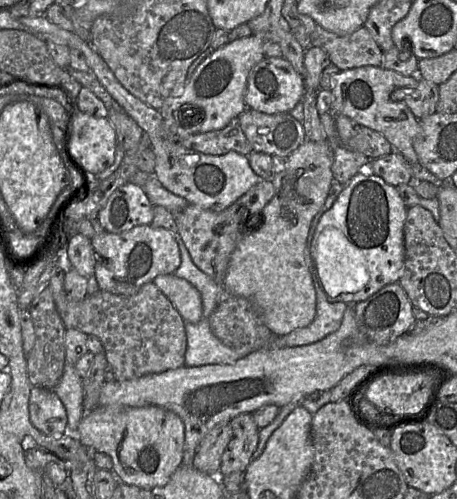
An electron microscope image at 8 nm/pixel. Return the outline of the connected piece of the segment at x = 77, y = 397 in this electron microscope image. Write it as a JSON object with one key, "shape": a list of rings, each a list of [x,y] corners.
{"shape":[[[66,362],[63,375],[59,383],[53,389],[66,409],[69,434],[74,434],[82,417],[85,415],[82,405],[82,380],[75,367]]]}

